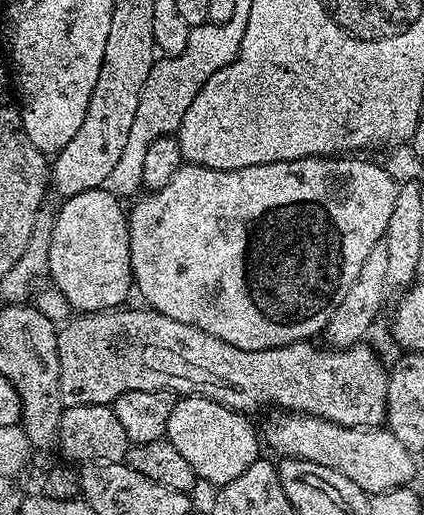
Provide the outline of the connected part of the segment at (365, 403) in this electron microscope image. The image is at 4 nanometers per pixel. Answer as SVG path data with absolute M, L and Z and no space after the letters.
M147 306L140 308L121 307L119 310L111 312L89 312L87 314L76 314L71 317L59 329L56 341L58 342L58 362L60 363L60 393L65 408L82 406L83 404L107 404L111 405L122 394L130 390L150 390L151 392L171 392L185 396L205 396L222 406L232 408L236 412L252 414L255 408L260 408L263 404L276 404L277 409L287 410L292 414L303 414L306 416L317 416L323 420L329 420L342 426L351 428L374 428L385 423L388 415L388 373L389 369L384 368L382 361L376 357L376 352L372 348L367 348L367 343L354 344L350 348L333 348L323 346L319 348L316 342L299 340L297 344L287 344L278 346L270 350L238 350L238 346L230 346L230 342L222 342L222 338L214 338L214 334L206 334L194 326L186 326L186 322L174 322L174 318L166 318L166 314L153 312Z

